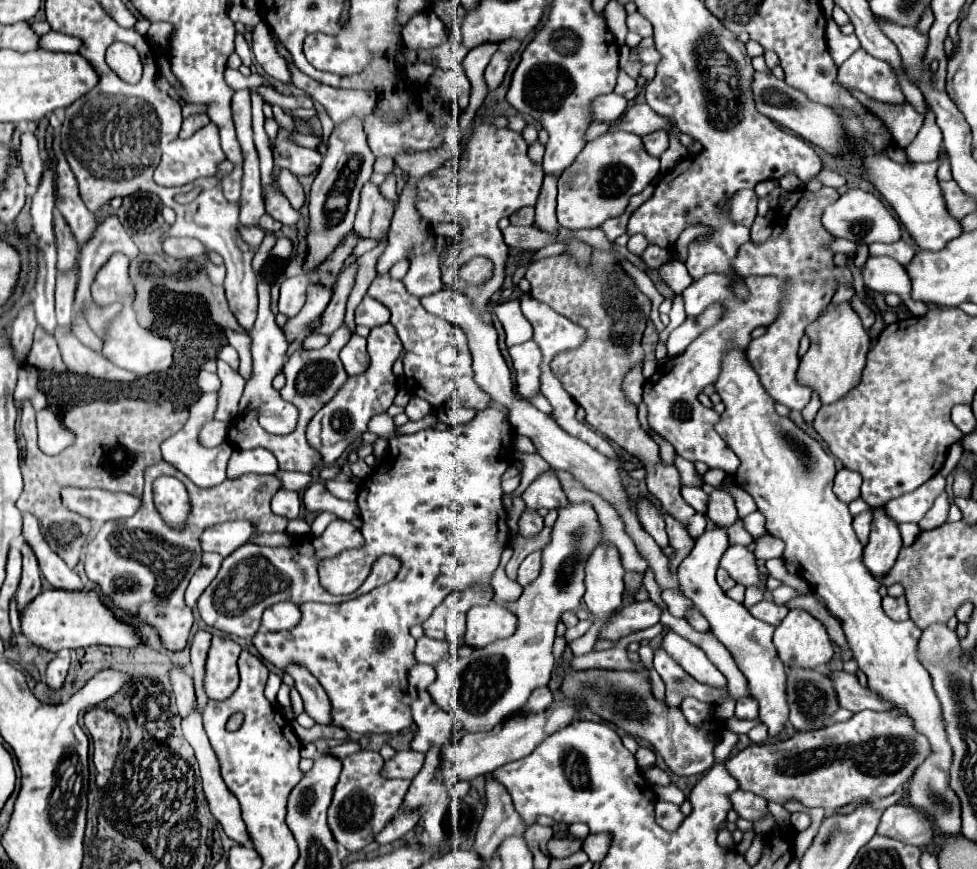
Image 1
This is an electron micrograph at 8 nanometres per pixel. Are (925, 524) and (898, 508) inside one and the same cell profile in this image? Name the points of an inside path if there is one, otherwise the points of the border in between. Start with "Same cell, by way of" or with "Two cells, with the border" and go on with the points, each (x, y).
Two cells, with the border (917, 523), (932, 508), (936, 498), (945, 491)

